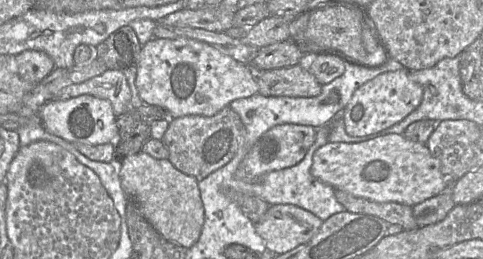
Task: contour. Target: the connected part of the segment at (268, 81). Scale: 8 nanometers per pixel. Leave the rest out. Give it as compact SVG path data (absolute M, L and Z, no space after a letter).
M295 65L263 72L256 72L258 93L263 96L315 97L322 91L322 84L308 67Z

